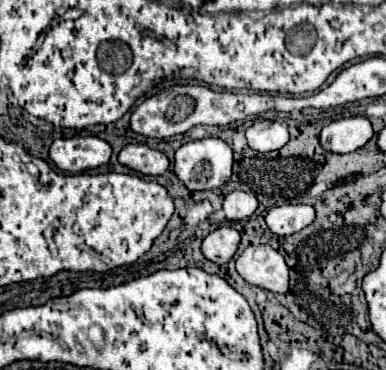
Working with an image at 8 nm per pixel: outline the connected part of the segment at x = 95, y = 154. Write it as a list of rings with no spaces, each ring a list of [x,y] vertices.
[[[99,137],[55,139],[49,147],[49,159],[67,173],[81,173],[105,165],[111,157],[111,145]]]

